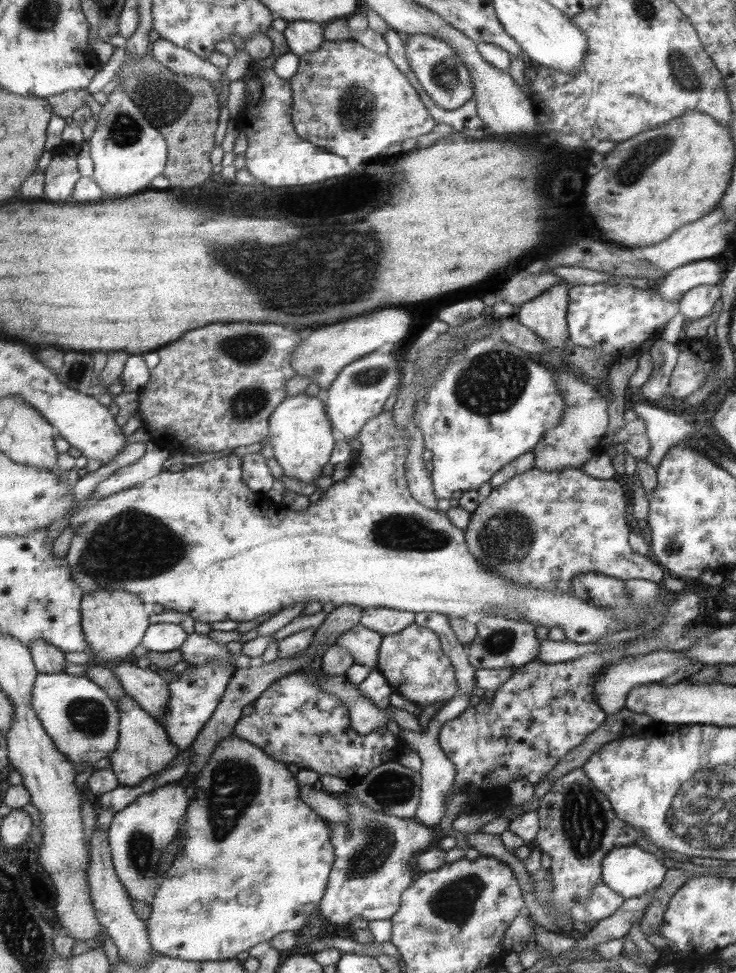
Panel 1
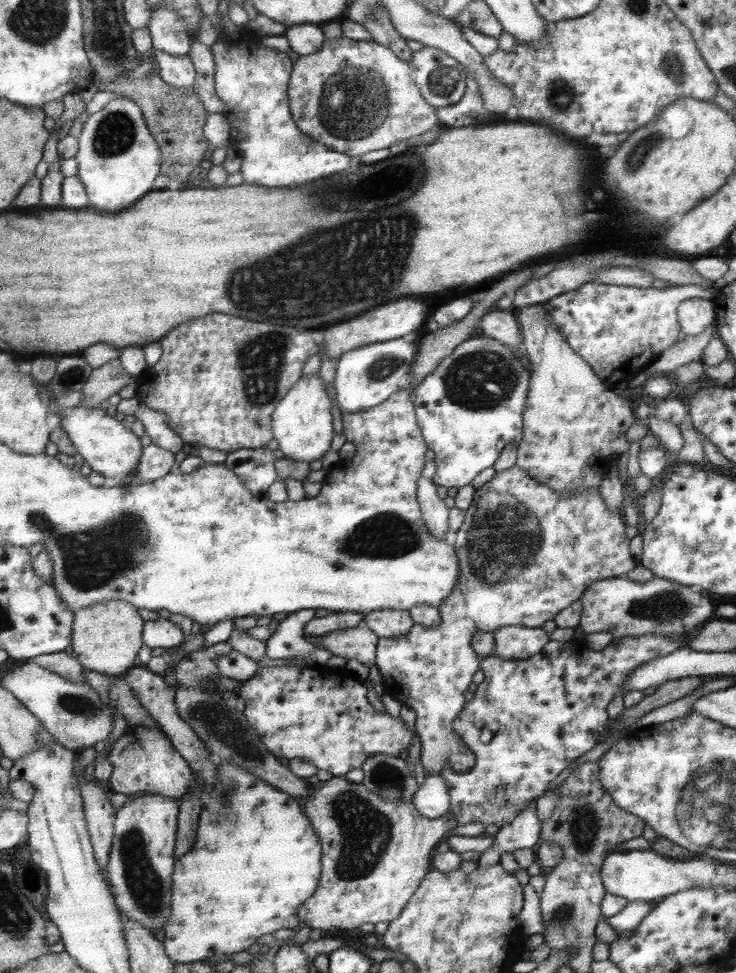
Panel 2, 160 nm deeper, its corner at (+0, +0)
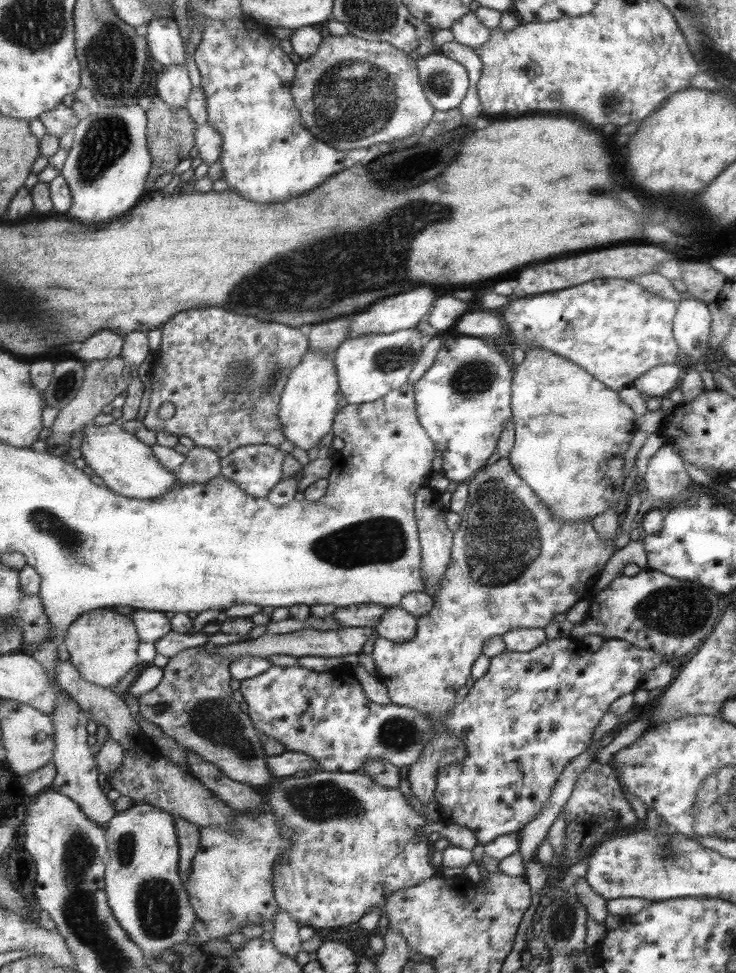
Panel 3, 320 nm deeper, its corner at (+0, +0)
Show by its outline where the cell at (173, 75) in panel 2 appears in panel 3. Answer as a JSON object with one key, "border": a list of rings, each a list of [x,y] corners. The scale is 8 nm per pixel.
{"border":[[[184,65],[169,66],[156,81],[158,95],[173,109],[185,108],[191,96],[191,78]]]}

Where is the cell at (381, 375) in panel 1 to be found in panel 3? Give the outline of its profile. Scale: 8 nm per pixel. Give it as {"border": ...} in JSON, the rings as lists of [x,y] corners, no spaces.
{"border":[[[414,329],[389,334],[362,334],[344,340],[335,350],[339,390],[352,405],[377,401],[406,383],[407,374],[421,354],[421,338]]]}

